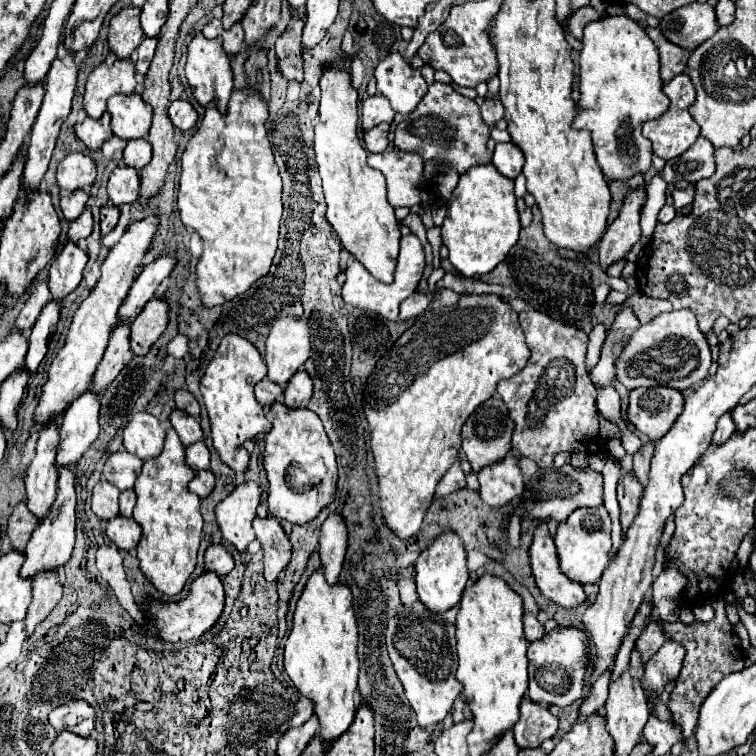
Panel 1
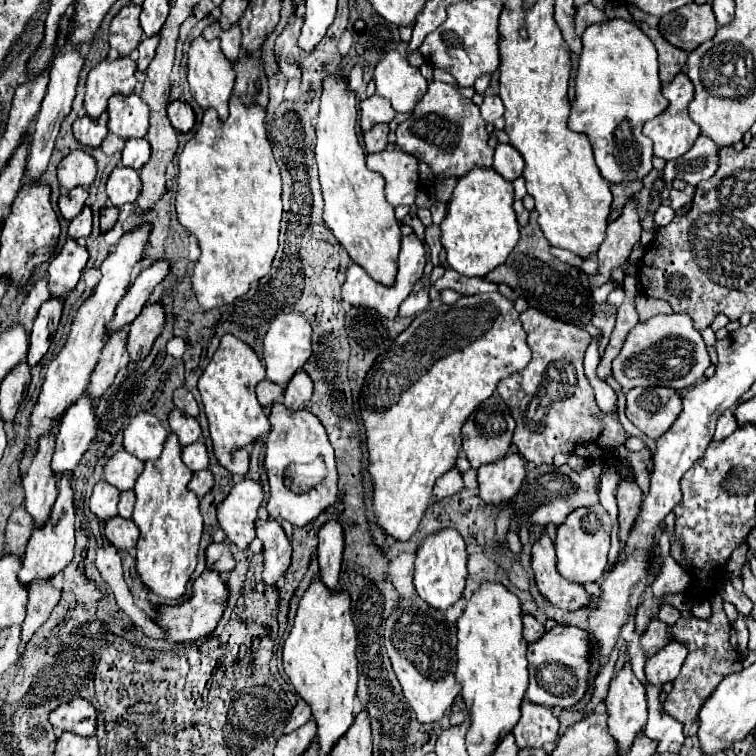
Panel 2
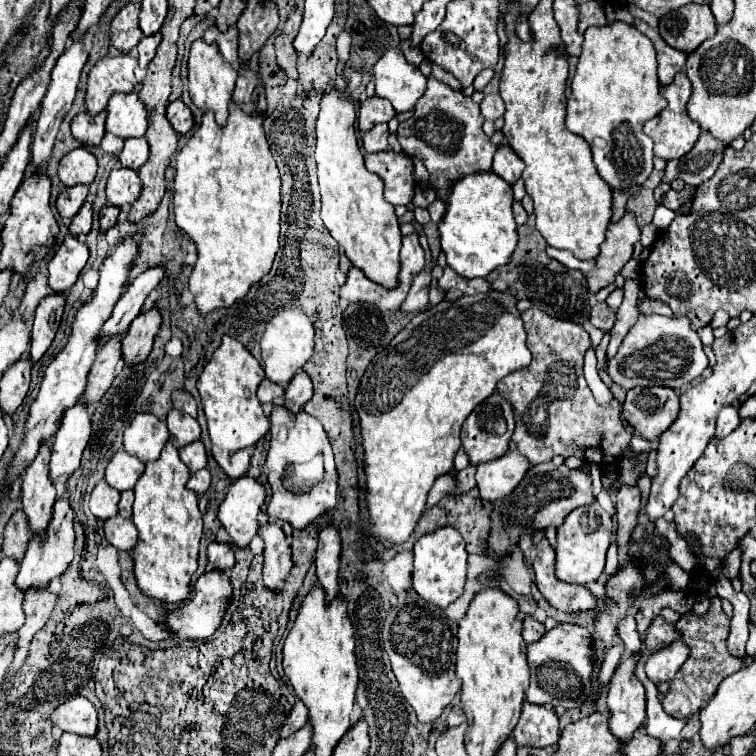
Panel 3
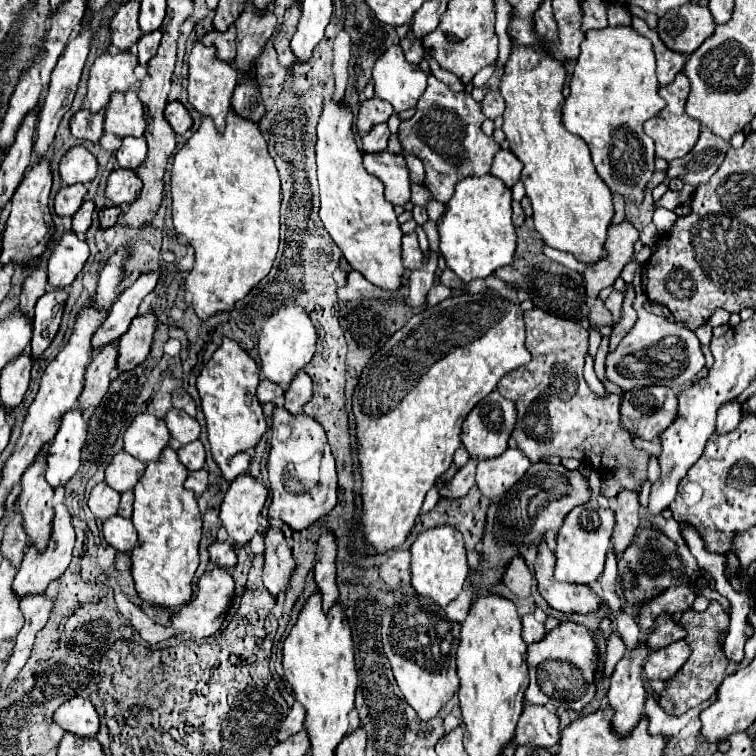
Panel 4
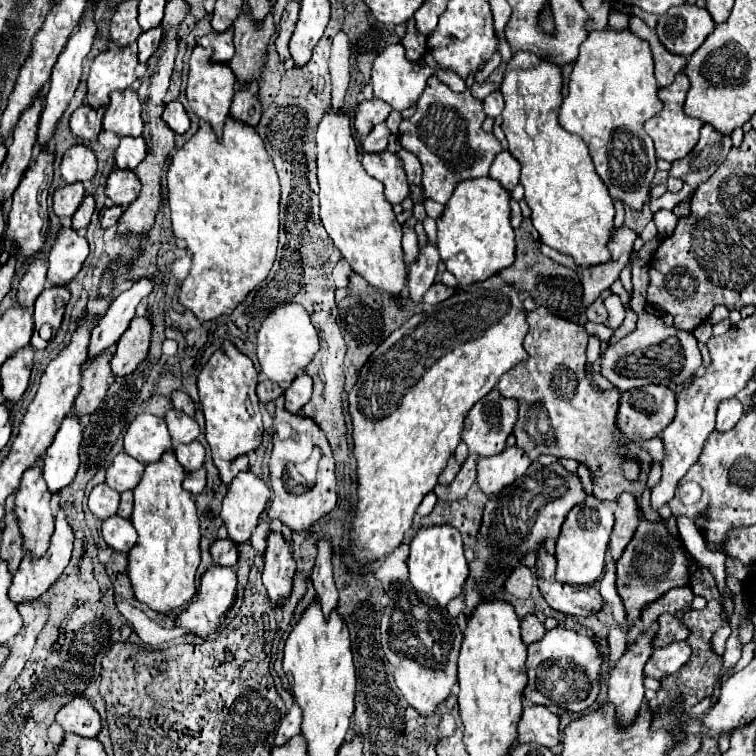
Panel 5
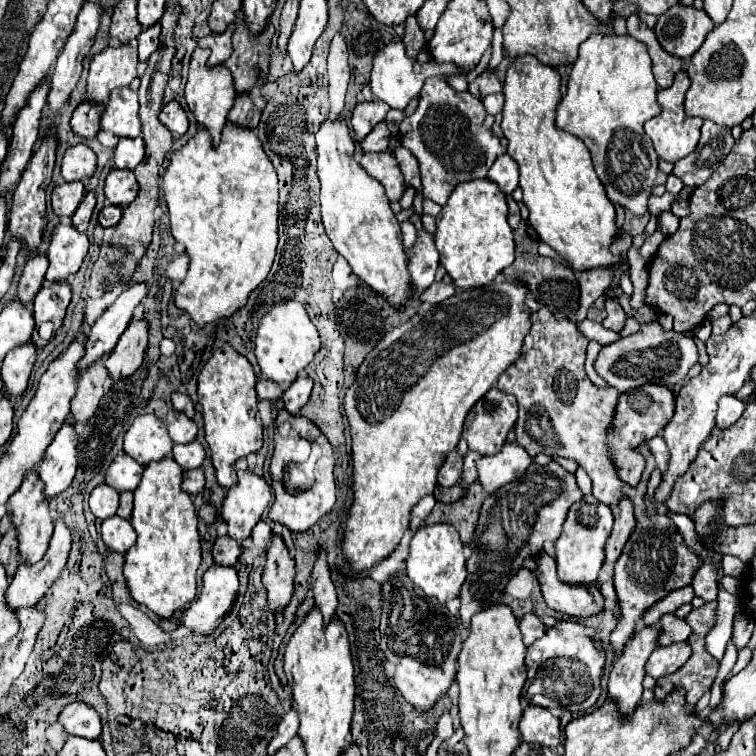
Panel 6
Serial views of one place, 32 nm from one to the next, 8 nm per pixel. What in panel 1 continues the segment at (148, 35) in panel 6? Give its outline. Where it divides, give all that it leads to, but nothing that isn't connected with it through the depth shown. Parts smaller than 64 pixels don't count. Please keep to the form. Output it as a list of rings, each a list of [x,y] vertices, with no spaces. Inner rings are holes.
[[[144,38],[142,44],[138,46],[138,60],[136,60],[136,70],[138,74],[146,74],[152,58],[154,58],[154,50],[156,50],[158,38]]]

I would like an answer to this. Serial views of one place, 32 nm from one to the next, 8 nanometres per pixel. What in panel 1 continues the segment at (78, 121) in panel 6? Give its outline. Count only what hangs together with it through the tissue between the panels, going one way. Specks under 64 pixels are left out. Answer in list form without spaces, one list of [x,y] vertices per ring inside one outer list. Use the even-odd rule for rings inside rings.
[[[104,112],[98,120],[84,118],[84,122],[78,122],[74,126],[74,132],[76,132],[78,140],[82,140],[90,150],[98,150],[112,136],[108,112]]]

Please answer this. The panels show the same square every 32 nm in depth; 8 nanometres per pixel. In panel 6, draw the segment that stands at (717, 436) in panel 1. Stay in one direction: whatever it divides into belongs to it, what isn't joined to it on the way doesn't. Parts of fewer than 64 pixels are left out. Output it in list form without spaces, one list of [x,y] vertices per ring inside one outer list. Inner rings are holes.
[[[722,396],[718,402],[718,416],[716,416],[716,426],[718,428],[730,428],[744,412],[742,400],[736,396]]]

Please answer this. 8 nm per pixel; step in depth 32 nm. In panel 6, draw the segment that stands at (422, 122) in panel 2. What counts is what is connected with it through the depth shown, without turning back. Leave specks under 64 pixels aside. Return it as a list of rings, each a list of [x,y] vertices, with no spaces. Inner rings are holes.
[[[428,78],[424,82],[424,88],[420,92],[420,104],[412,116],[406,116],[400,124],[400,144],[408,148],[418,164],[420,164],[420,176],[422,176],[422,194],[436,204],[444,206],[450,192],[462,184],[476,178],[486,178],[490,166],[494,160],[502,154],[506,154],[506,148],[500,144],[500,140],[494,136],[490,128],[484,128],[484,104],[480,98],[466,92],[456,92],[444,78]]]

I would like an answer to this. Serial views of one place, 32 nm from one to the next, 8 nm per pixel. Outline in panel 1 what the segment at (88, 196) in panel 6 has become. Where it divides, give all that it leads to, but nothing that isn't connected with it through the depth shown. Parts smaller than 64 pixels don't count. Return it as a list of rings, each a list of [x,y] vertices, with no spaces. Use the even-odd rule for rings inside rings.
[[[86,208],[76,220],[72,220],[70,230],[68,230],[68,238],[72,242],[78,242],[82,238],[88,238],[92,234],[92,212],[90,208]]]

